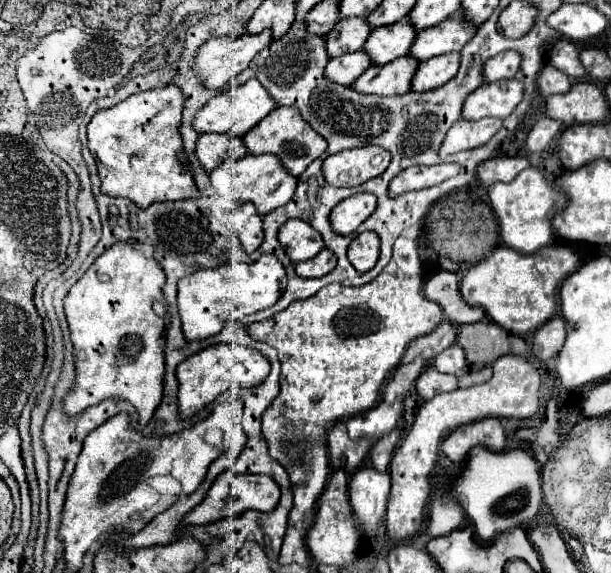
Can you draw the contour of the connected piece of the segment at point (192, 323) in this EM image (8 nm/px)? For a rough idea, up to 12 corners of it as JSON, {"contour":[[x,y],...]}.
{"contour":[[273,253],[179,281],[187,341],[275,305],[285,267]]}

